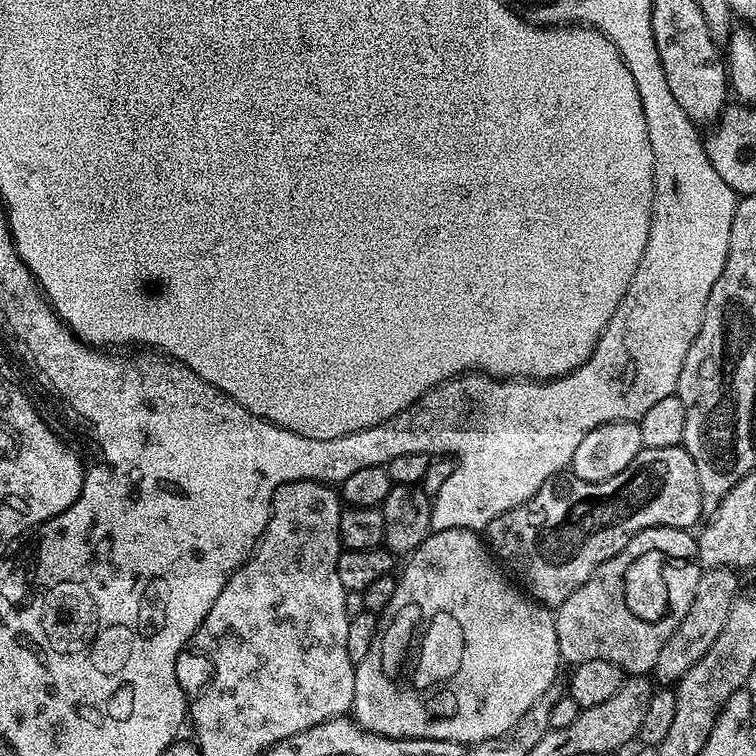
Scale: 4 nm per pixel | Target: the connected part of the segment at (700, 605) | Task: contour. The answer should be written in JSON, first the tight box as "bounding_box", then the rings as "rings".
{"bounding_box":[651,568,741,686],"rings":[[[710,568],[700,573],[698,590],[694,590],[694,602],[690,602],[690,610],[686,610],[686,618],[678,622],[674,634],[666,638],[666,646],[662,646],[662,654],[658,654],[658,662],[652,668],[651,679],[660,686],[675,686],[681,678],[696,665],[714,646],[714,638],[722,634],[722,626],[726,626],[726,618],[730,618],[730,606],[741,591],[740,580],[735,571],[729,568]]]}

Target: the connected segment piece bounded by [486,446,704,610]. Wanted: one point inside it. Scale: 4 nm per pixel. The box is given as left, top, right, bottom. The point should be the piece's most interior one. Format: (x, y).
(569, 527)

